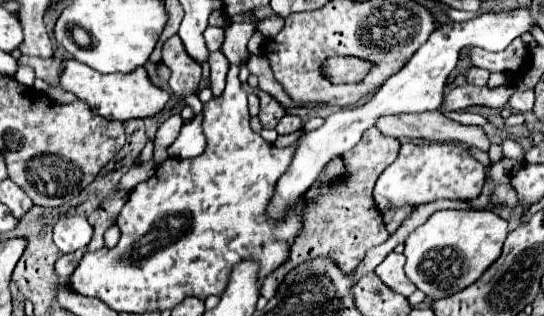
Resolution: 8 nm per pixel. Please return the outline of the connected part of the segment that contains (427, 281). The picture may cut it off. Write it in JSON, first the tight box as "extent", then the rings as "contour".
{"extent":[406,209,508,299],"contour":[[[488,209],[436,211],[406,239],[406,275],[430,299],[444,299],[472,285],[498,257],[508,235],[508,221]]]}

